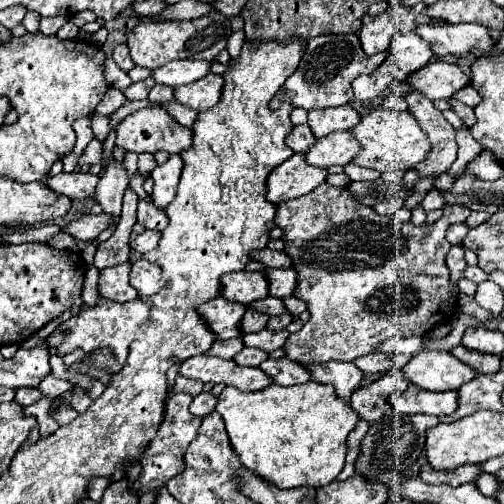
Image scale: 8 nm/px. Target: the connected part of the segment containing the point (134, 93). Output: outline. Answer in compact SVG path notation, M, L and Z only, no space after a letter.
M149 76L149 78L141 80L141 82L131 84L123 94L125 94L129 100L145 100L147 94L149 94L149 90L151 90L153 86L155 86L155 80Z

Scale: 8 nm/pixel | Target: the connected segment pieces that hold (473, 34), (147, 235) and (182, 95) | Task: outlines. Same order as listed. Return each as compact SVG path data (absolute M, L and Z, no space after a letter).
M481 24L419 26L415 32L429 42L437 58L461 56L473 50L489 52L493 48L493 40L487 44L487 28L483 28Z
M145 230L143 234L139 234L135 238L135 242L131 242L131 248L137 250L139 254L145 254L149 250L153 250L161 240L161 232L159 230Z
M207 74L203 80L197 80L195 84L175 88L175 98L183 106L187 106L195 112L205 112L205 110L211 110L219 102L223 84L225 84L223 76Z

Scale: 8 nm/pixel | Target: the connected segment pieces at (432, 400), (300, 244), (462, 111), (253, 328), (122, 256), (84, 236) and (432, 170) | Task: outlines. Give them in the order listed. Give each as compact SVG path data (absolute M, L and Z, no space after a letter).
M409 384L405 392L393 392L389 398L395 412L401 414L453 414L457 410L457 392L423 392Z
M327 182L315 188L315 192L279 204L275 224L285 230L285 252L293 258L299 274L295 296L305 300L307 310L311 312L311 320L305 328L287 338L283 346L285 358L303 366L323 364L329 360L353 362L359 356L375 352L377 346L391 336L425 336L445 320L451 312L443 312L443 308L453 308L453 284L445 264L451 244L447 242L445 232L451 224L465 222L469 210L463 206L445 206L443 212L445 214L435 224L389 224L389 218L379 216L373 208L361 206L353 200L347 188L333 188Z
M449 100L451 102L451 108L453 108L453 112L463 120L463 124L467 126L467 128L471 128L475 122L477 122L477 118L475 118L475 112L473 112L473 108L469 108L469 106L465 106L465 104L461 104L461 102L457 102L457 100Z
M247 308L245 316L243 316L243 324L241 324L241 328L245 330L245 334L249 334L249 332L259 332L259 330L263 330L263 328L267 326L267 320L269 320L267 314L257 312L255 308L253 308L253 310Z
M127 188L125 190L125 196L123 196L121 220L119 220L113 236L107 242L103 242L103 244L97 246L95 262L93 264L99 270L111 268L111 266L119 266L119 264L125 264L129 260L129 234L131 234L133 224L137 222L135 220L137 204L139 204L137 194L131 188Z
M85 214L79 220L73 220L69 226L65 226L65 232L69 232L73 238L79 240L95 240L105 228L111 224L117 224L117 218L111 214Z
M417 90L409 92L405 96L405 102L409 104L409 112L427 132L433 146L429 158L423 160L423 164L417 164L415 170L421 174L421 178L445 172L457 158L457 142L453 126L443 118L441 110L437 110L435 104Z

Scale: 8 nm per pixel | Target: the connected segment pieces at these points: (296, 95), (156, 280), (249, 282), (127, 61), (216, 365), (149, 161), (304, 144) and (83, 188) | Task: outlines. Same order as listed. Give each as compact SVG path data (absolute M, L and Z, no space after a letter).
M327 34L327 36L311 38L301 56L297 72L291 76L291 82L285 92L289 94L289 102L295 108L303 108L303 110L349 104L349 100L353 98L351 82L361 74L375 72L385 58L387 52L365 56L357 34Z
M143 258L131 262L129 282L131 282L133 288L137 288L137 292L141 296L151 296L151 294L159 292L165 284L165 280L161 276L161 268L143 260Z
M233 272L223 278L223 296L231 302L253 304L269 296L269 282L265 272Z
M121 44L121 46L117 46L117 48L113 50L113 60L115 60L115 64L117 64L121 70L125 70L125 72L129 72L129 70L135 66L133 60L131 60L131 56L129 56L127 44Z
M193 356L181 364L179 374L187 378L197 378L201 382L235 386L243 392L257 392L259 388L267 388L273 380L261 372L261 368L239 366L233 360L213 358L213 356Z
M139 154L138 155L138 171L141 174L151 174L155 170L157 162L153 158L153 154Z
M307 124L295 126L291 136L287 138L287 146L293 152L307 152L313 144L315 144L315 136L313 136L313 132L311 132L311 128Z
M61 172L55 176L47 176L43 184L51 188L53 192L67 196L69 200L79 198L91 198L95 192L95 186L99 182L99 176L93 176L89 172Z

